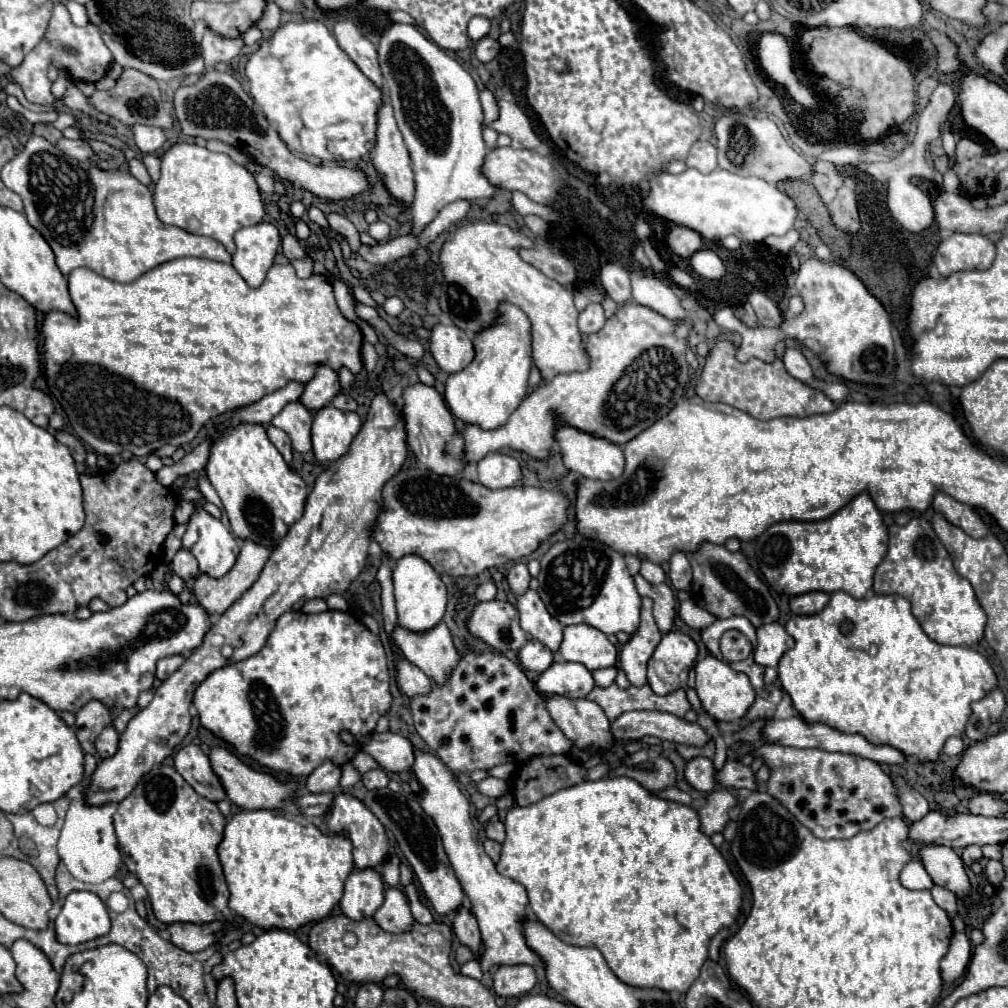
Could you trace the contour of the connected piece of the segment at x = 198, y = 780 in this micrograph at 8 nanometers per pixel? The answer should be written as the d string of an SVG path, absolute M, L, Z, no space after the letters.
M189 743L183 745L175 757L175 769L177 773L205 799L209 801L221 801L225 799L225 791L217 775L213 773L209 765L209 757L201 751L201 747Z

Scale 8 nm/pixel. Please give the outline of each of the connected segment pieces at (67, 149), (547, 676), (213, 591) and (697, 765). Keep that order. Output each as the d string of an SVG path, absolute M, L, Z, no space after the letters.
M63 137L55 147L61 149L63 153L67 153L73 159L79 159L79 161L87 161L87 159L91 159L95 155L93 149L91 149L91 145L87 141L83 141L83 139L73 141L73 139L65 139Z
M555 661L545 673L537 679L537 691L567 695L573 699L587 697L587 693L595 687L591 671L581 663Z
M245 539L237 561L235 561L235 565L231 567L231 571L229 571L227 575L215 579L215 577L209 577L209 575L201 573L201 575L195 579L195 585L193 585L193 589L191 589L193 595L195 595L195 599L207 609L209 615L213 615L213 613L219 613L219 615L225 613L225 611L233 605L233 601L237 601L237 599L257 581L263 565L265 565L265 561L267 561L269 555L271 555L271 549L273 549L273 547L259 545L259 543L251 541L251 539Z
M695 757L695 759L691 759L687 763L687 767L685 767L685 779L697 791L709 793L713 789L713 785L715 785L713 761L707 759L707 757Z

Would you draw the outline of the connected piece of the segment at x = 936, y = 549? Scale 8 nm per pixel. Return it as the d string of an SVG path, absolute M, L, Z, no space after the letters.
M915 517L907 525L891 525L889 527L889 551L875 571L873 591L887 593L887 595L897 593L897 595L905 597L911 603L913 615L921 621L925 633L941 645L975 645L983 637L985 621L987 621L985 611L981 609L979 601L975 599L971 583L955 571L947 549L937 539L931 523L925 517Z

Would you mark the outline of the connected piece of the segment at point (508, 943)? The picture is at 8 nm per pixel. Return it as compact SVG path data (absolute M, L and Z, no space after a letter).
M415 749L415 763L411 771L421 785L421 807L435 821L449 863L455 869L455 875L463 887L463 893L471 901L473 915L479 923L481 939L485 943L485 953L479 961L483 973L497 965L517 965L517 961L525 961L525 965L533 967L543 967L541 961L537 961L537 953L529 953L525 937L521 937L521 925L517 925L517 917L527 917L527 891L523 885L501 875L495 869L495 863L483 851L479 833L471 823L469 801L461 793L451 771L435 755L421 749Z

